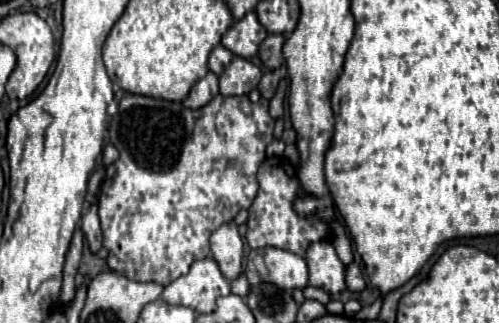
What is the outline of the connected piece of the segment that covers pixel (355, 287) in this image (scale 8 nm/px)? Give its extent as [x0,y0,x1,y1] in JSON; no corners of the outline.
[347,261,365,291]

